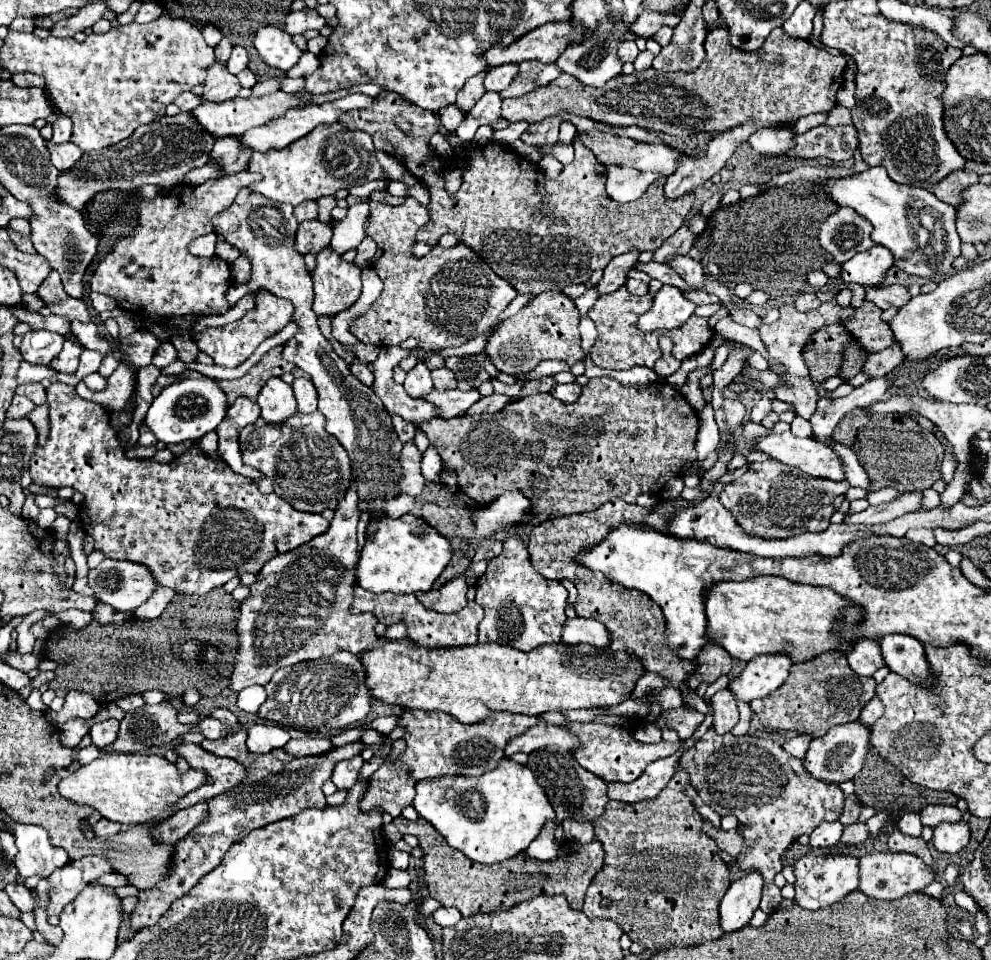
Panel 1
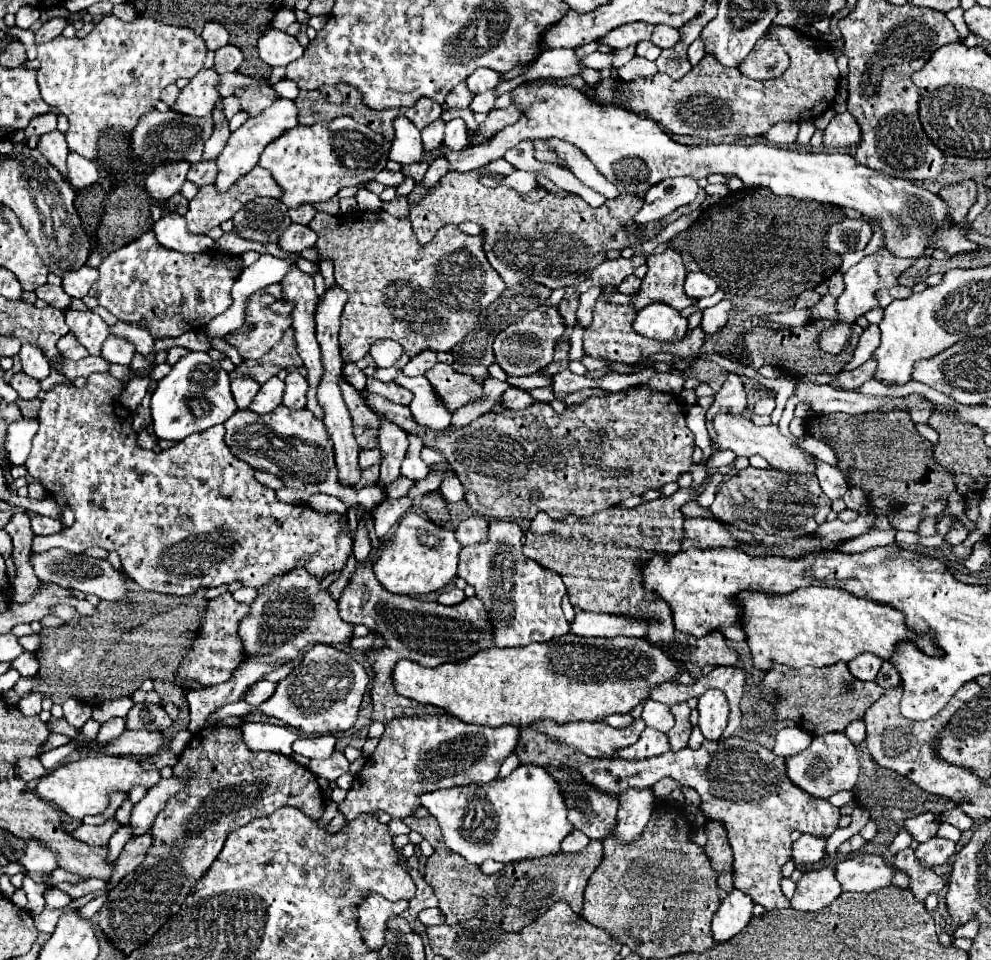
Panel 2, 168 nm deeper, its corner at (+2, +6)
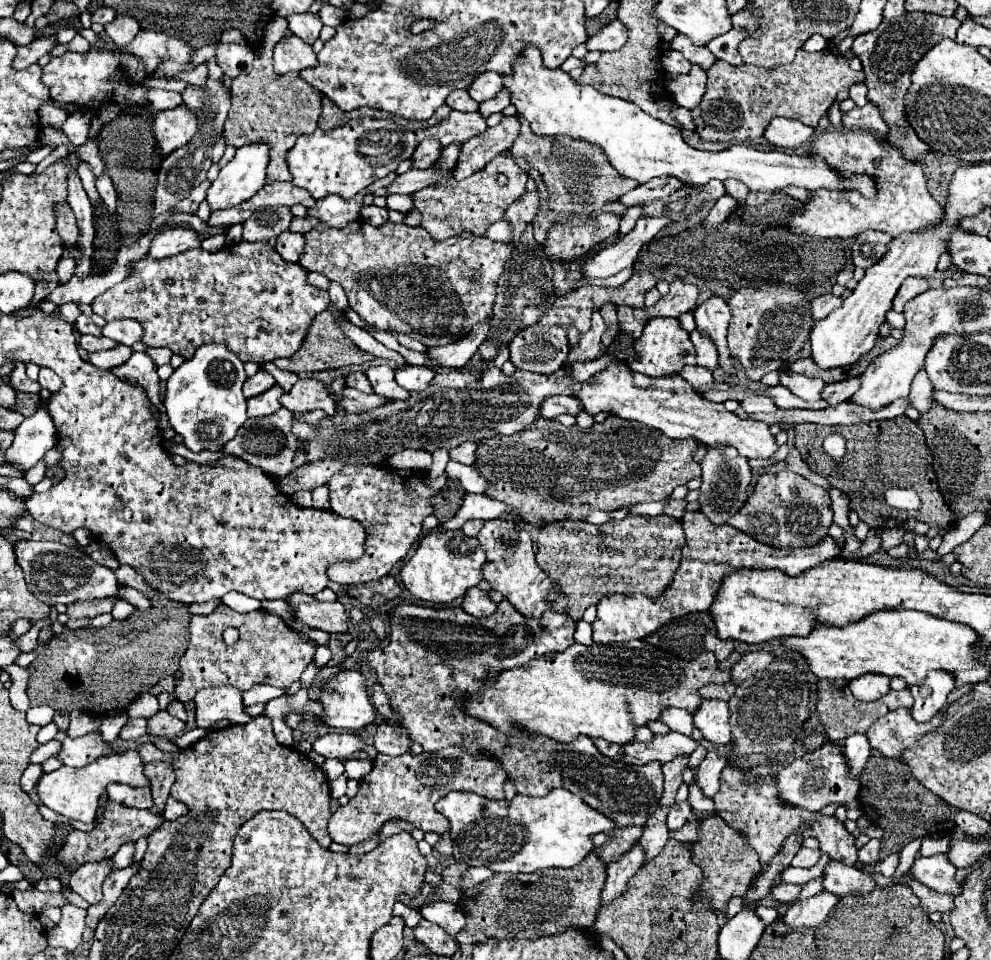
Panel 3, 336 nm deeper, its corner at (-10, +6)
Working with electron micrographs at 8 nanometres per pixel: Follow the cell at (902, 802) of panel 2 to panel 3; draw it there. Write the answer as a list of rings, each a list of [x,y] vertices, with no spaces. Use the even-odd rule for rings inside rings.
[[[878,750],[870,752],[866,770],[862,774],[862,792],[858,800],[866,818],[884,830],[880,858],[900,852],[908,842],[930,834],[949,835],[955,828],[954,817],[959,810],[944,804],[942,798],[926,790],[918,780],[910,778],[910,768],[898,760],[882,756]]]

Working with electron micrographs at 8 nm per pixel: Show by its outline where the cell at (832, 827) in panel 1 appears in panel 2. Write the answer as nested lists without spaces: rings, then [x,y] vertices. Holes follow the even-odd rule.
[[[802,834],[792,844],[792,858],[796,864],[812,864],[818,862],[826,854],[826,836],[810,836]]]

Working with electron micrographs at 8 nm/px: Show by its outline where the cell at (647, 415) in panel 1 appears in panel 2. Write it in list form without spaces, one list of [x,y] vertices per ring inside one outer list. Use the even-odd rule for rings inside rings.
[[[630,386],[630,388],[620,390],[620,392],[604,392],[602,396],[588,396],[586,402],[568,406],[568,408],[564,410],[564,414],[554,412],[554,408],[552,408],[548,402],[536,402],[534,406],[524,408],[524,410],[508,410],[508,408],[502,408],[502,410],[498,410],[498,412],[482,414],[480,418],[476,418],[476,420],[470,422],[468,426],[462,426],[462,428],[452,428],[452,426],[448,426],[448,428],[438,430],[438,432],[434,432],[434,430],[424,430],[422,426],[418,426],[416,420],[414,420],[414,414],[410,412],[408,406],[394,404],[394,402],[390,402],[390,400],[386,400],[384,396],[370,394],[370,392],[362,392],[362,396],[366,398],[366,404],[368,404],[374,412],[384,414],[384,416],[386,416],[388,420],[392,420],[394,424],[398,424],[398,426],[402,426],[404,430],[408,430],[410,434],[422,438],[422,442],[424,442],[428,448],[440,452],[440,454],[448,460],[448,464],[452,466],[452,470],[458,474],[458,478],[460,478],[460,482],[462,482],[462,486],[464,486],[464,490],[466,490],[464,500],[468,502],[468,506],[470,506],[476,514],[490,516],[490,518],[498,518],[498,520],[506,520],[506,518],[508,518],[508,520],[534,518],[538,512],[546,512],[546,514],[552,516],[552,518],[564,518],[564,516],[568,516],[568,514],[574,514],[574,516],[590,516],[590,514],[594,514],[594,512],[598,512],[598,510],[604,510],[604,508],[610,508],[610,506],[614,506],[614,504],[618,504],[618,502],[622,502],[622,500],[626,500],[626,498],[630,498],[630,496],[634,496],[634,494],[644,494],[644,492],[648,492],[648,490],[652,490],[652,488],[662,488],[662,486],[668,484],[668,482],[676,482],[678,476],[680,476],[682,472],[690,472],[690,470],[692,470],[692,464],[694,464],[694,462],[692,462],[692,452],[694,452],[694,446],[696,446],[696,444],[694,444],[694,434],[692,434],[690,428],[686,426],[686,414],[684,414],[684,410],[682,410],[682,404],[678,402],[678,398],[676,398],[674,394],[658,392],[658,390],[652,390],[652,388],[648,388],[648,386]],[[538,452],[548,452],[550,456],[544,456],[544,458],[548,458],[548,462],[546,462],[546,460],[538,460],[538,458],[536,458]]]

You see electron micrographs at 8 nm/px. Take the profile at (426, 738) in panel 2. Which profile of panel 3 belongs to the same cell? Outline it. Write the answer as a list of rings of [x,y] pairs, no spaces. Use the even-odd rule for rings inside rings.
[[[448,746],[438,752],[422,752],[420,756],[408,752],[402,756],[386,756],[378,754],[374,760],[374,768],[360,780],[360,790],[354,798],[348,800],[346,806],[340,806],[330,822],[328,832],[334,842],[352,846],[374,838],[380,828],[388,820],[404,820],[416,826],[422,832],[448,832],[447,818],[438,814],[434,804],[446,796],[450,790],[474,792],[488,800],[504,798],[504,782],[506,774],[502,766],[490,756],[472,756],[468,750],[458,746]]]

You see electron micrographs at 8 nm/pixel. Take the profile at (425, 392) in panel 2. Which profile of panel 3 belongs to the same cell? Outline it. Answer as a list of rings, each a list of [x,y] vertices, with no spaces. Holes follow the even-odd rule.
[[[420,366],[396,368],[396,382],[406,390],[424,390],[432,378],[434,374],[428,368],[420,368]]]

